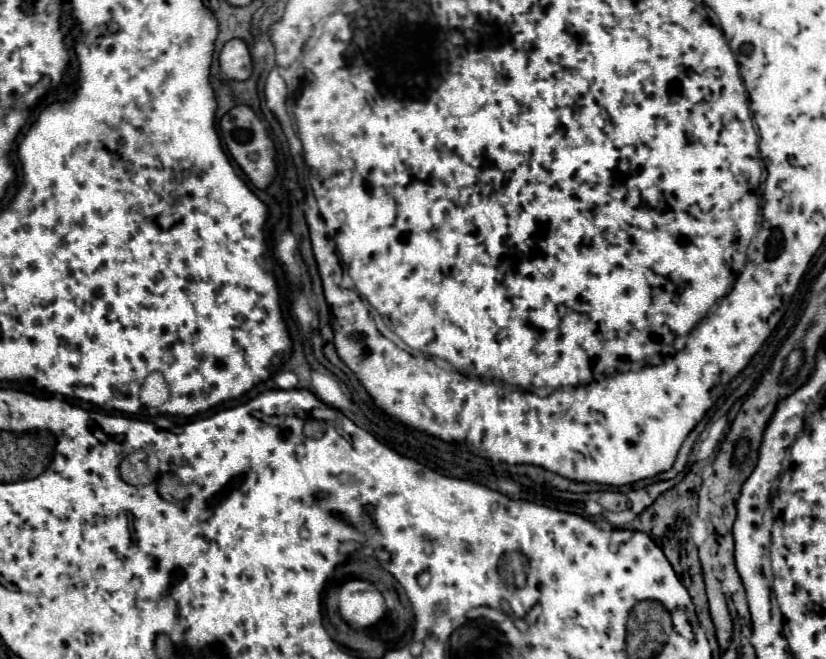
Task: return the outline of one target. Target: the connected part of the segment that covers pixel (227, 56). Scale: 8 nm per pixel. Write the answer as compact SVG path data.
M242 40L226 42L220 56L220 72L232 80L246 80L252 72L252 60L248 46Z

